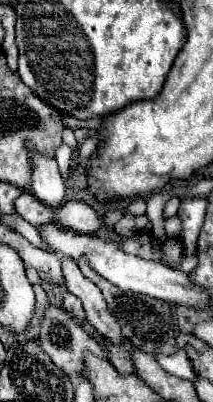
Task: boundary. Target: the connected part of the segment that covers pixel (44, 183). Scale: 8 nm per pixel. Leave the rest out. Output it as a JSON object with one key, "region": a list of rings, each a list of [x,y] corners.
{"region":[[[34,155],[34,175],[32,175],[32,193],[48,207],[60,207],[66,199],[66,185],[58,173],[54,159]]]}

